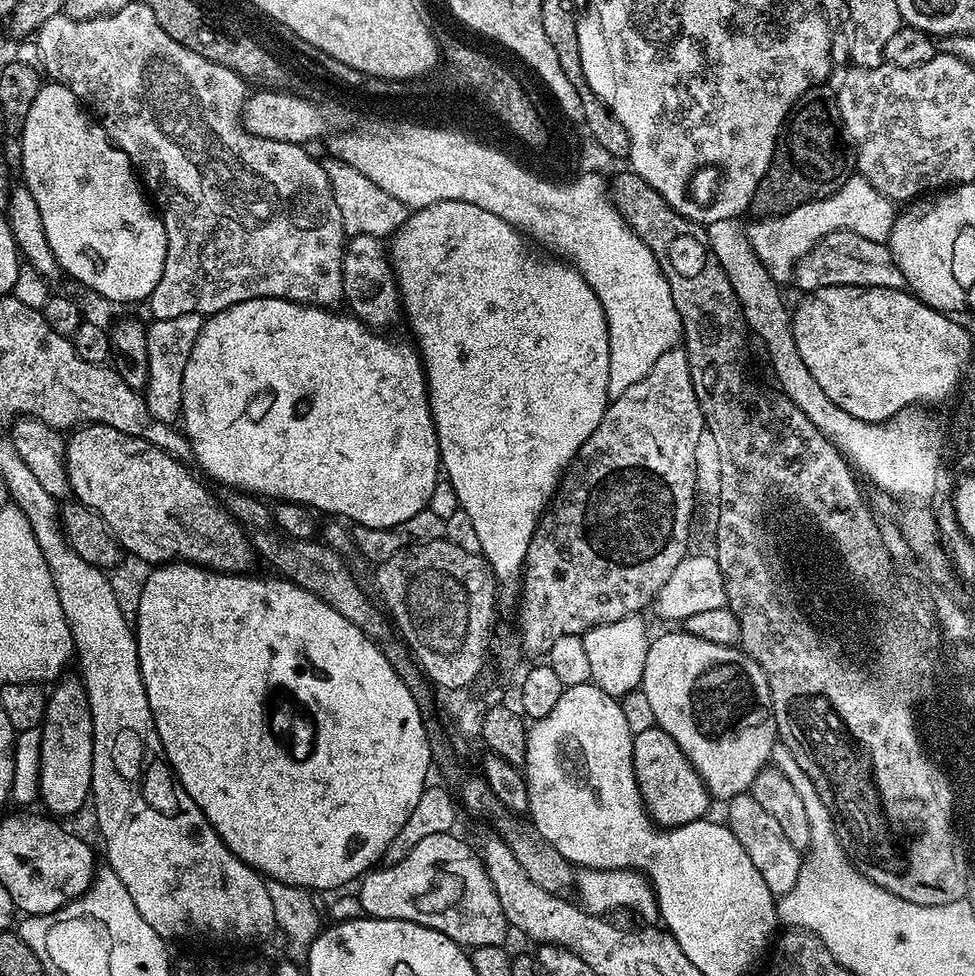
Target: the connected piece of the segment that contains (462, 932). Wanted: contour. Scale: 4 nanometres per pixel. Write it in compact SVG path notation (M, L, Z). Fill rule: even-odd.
M452 832L422 838L406 858L391 866L369 871L359 881L358 897L363 911L378 920L405 920L446 934L471 950L487 944L504 944L509 917L484 868L483 859Z

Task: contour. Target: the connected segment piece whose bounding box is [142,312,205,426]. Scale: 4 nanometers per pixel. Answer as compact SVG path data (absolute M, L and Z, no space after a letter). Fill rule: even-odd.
M178 314L178 318L152 320L147 325L149 342L149 376L147 387L142 395L150 414L160 423L175 425L182 413L182 374L186 374L186 364L190 362L190 350L194 350L194 342L202 330L205 317L194 314Z

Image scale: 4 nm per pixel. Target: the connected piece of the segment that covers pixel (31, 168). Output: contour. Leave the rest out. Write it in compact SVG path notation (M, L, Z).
M59 82L41 83L38 98L34 98L18 136L20 168L24 171L22 184L34 198L34 206L38 206L42 230L46 230L46 242L50 242L59 271L116 304L147 301L164 273L168 243L161 213L154 207L131 158L112 143L82 101Z

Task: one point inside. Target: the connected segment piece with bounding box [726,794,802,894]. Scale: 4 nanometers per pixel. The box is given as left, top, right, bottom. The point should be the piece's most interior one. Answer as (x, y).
(762, 837)

